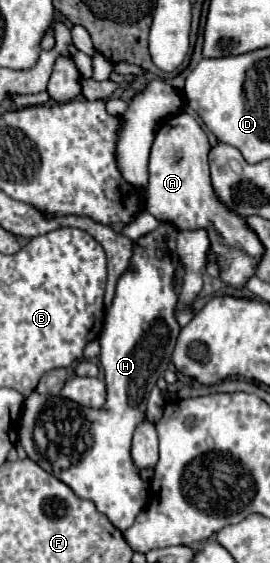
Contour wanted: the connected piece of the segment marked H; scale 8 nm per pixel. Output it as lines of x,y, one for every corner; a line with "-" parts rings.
169,224
159,226
151,234
141,236
133,242
133,256
129,268
121,274
115,288
115,298
105,316
105,328
101,332
101,366
107,382
107,404
101,410
79,406
63,396
43,396
33,392
23,402
23,414
19,418
19,444
31,460
35,460
43,470
65,482
79,498
93,500
97,510
109,518
109,522
125,532
133,526
137,514
145,504
145,482
139,478
139,472
131,460
131,438
135,426
143,420
149,386
165,372
169,364
171,350
175,346
177,334
181,330
175,312
179,304
179,292
175,286
175,268
177,268
177,230

